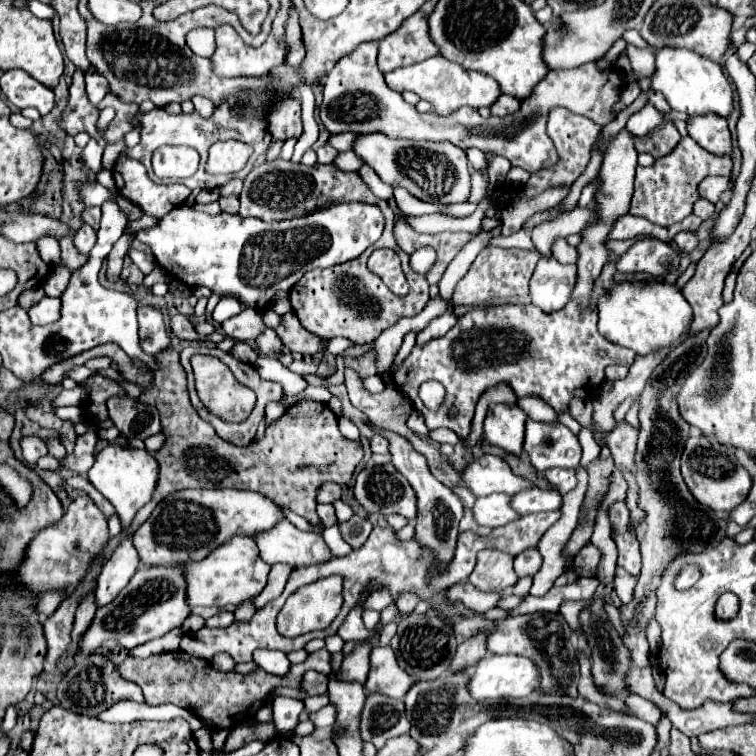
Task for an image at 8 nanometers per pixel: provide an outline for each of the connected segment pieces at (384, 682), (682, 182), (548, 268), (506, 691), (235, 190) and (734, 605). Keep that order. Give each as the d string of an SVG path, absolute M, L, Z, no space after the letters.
M374 646L370 654L370 674L366 682L368 692L386 694L390 698L404 698L418 678L408 676L396 662L390 646Z
M686 136L672 150L672 154L658 158L654 166L638 165L630 212L634 216L642 216L642 218L650 220L652 224L672 226L672 224L684 220L692 212L692 204L698 200L696 186L702 178L706 178L708 174L730 176L730 172L732 172L732 158L728 158L728 156L720 158L716 154L708 154L692 138Z
M540 258L530 280L532 304L544 312L562 310L576 282L576 266L564 266L554 258Z
M484 656L472 670L468 680L468 692L478 702L500 700L500 698L524 698L538 690L540 672L536 666L522 656Z
M232 178L228 184L224 184L220 188L220 194L222 196L240 196L240 190L242 190L242 180L240 178Z
M720 596L718 602L716 602L716 620L732 620L740 610L740 604L738 604L738 598L736 596Z

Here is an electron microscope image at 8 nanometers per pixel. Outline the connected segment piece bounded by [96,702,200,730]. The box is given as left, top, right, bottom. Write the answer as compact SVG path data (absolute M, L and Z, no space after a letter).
M118 702L110 706L108 710L96 714L96 718L104 722L132 722L132 720L172 720L176 716L182 716L190 722L192 730L200 728L200 720L192 712L184 712L178 706L164 704L164 706L148 706L148 704L136 704L136 702Z

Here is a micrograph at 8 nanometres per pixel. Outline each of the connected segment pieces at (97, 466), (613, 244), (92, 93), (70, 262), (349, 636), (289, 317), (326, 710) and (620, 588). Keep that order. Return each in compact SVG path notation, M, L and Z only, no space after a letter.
M110 444L100 450L94 458L96 462L88 470L88 480L98 492L102 492L102 496L112 502L112 506L120 514L122 528L126 528L134 514L144 506L144 502L150 500L158 478L158 464L150 452L132 448L128 444Z
M636 236L636 238L632 238L632 240L626 240L626 241L617 241L617 240L608 240L607 246L610 248L610 251L615 255L615 256L621 256L624 254L634 242L645 238L645 236Z
M90 68L86 72L86 94L88 94L88 100L90 104L98 104L104 96L106 96L106 84L104 84L104 78L100 78L98 72L94 72L94 68Z
M58 238L58 244L60 244L60 266L68 270L78 270L86 262L86 256L76 252L72 238Z
M366 594L360 596L360 602L356 602L356 606L350 610L350 614L346 616L346 620L342 622L340 630L338 630L338 636L348 642L348 640L366 640L370 636L370 632L364 628L362 624L362 604L366 600Z
M294 312L282 316L280 324L274 328L280 340L296 354L322 354L326 352L326 340L304 330Z
M324 706L320 708L318 712L312 712L308 714L310 722L316 726L316 728L322 728L322 726L334 726L334 720L336 720L336 710L332 706Z
M616 568L616 578L614 578L614 590L622 604L628 604L632 600L632 590L636 588L636 576L628 574L624 568Z

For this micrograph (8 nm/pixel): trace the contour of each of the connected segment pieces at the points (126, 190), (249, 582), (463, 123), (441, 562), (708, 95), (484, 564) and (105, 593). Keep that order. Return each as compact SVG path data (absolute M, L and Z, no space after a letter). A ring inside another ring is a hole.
M126 154L118 156L112 168L112 176L118 194L130 198L130 202L140 206L144 214L154 218L162 218L176 206L182 206L190 196L190 188L186 188L184 184L156 186L146 176L146 168L138 160L128 158Z
M232 538L232 542L224 542L224 546L218 546L208 554L208 558L202 558L200 562L176 562L170 566L180 566L184 570L184 580L188 586L188 606L226 606L226 604L240 604L252 596L258 596L262 588L266 586L266 576L270 566L260 558L256 542L252 538ZM258 562L258 580L254 578L254 566Z
M366 42L360 44L348 58L342 58L340 62L336 62L336 66L332 68L332 72L326 74L324 78L324 102L320 106L320 120L324 122L326 130L330 134L340 134L340 132L354 132L354 134L374 134L376 130L380 130L380 134L388 134L388 138L406 138L406 140L428 140L428 142L452 142L454 146L460 146L462 150L468 148L478 148L484 154L494 154L494 156L504 156L510 160L510 164L514 168L522 168L530 174L554 166L558 162L558 154L554 148L552 138L546 134L546 120L548 120L548 112L556 106L568 108L574 114L592 118L596 124L606 126L614 120L614 104L620 100L620 90L622 90L622 80L618 74L614 74L612 70L608 72L600 72L596 62L588 62L584 66L572 68L572 70L552 70L550 74L546 74L538 84L536 90L532 90L532 98L526 98L524 102L520 102L520 110L512 112L504 118L500 116L490 116L490 118L482 118L476 110L462 106L460 110L448 114L448 118L436 114L436 112L426 112L420 114L414 106L406 104L402 100L402 96L394 90L390 90L384 82L384 74L378 70L376 66L376 52L378 52L378 42Z
M374 426L374 430L378 434L384 434L390 442L390 454L392 454L392 464L396 466L396 470L410 482L410 486L414 488L416 492L416 502L418 502L418 516L414 520L414 526L416 526L416 534L414 538L424 546L424 548L430 548L434 558L438 560L436 568L444 568L452 558L454 558L454 548L456 548L456 538L458 538L458 522L462 520L464 516L464 506L462 502L442 484L438 482L430 470L428 470L428 464L426 464L426 458L422 454L418 454L412 444L402 438L400 434L396 432L390 432L390 430L384 430L384 428L378 428Z
M684 48L654 50L654 58L656 58L656 68L652 74L650 88L654 92L662 92L672 110L680 110L690 116L714 112L714 114L726 118L730 114L734 92L724 76L720 64L716 64L710 58L704 58L696 52L684 50Z
M482 550L478 554L478 562L468 578L480 590L506 590L516 584L518 576L512 566L514 558L500 550Z
M130 536L122 546L116 548L112 558L102 568L96 586L96 606L106 606L108 602L112 602L112 598L116 598L116 594L120 594L120 590L128 584L138 564L140 558L136 548L132 546L132 536Z

